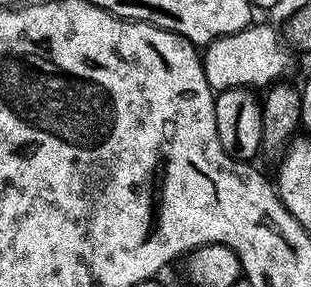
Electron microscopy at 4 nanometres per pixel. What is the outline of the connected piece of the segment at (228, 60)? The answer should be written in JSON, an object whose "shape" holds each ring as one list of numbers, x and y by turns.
{"shape":[[249,24,245,30,215,38,208,46,203,47,202,61,206,80,213,91,219,92,240,87,268,88,279,83,284,73,292,66,292,54,281,31,272,26,256,26]]}

